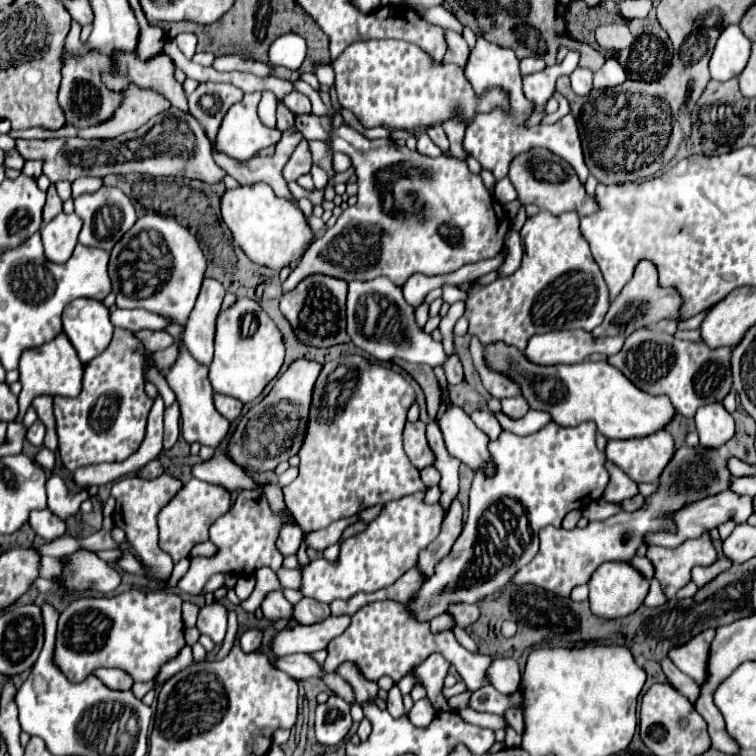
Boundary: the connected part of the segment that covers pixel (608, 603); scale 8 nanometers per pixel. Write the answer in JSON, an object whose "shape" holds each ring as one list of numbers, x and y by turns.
{"shape":[[609,561,609,563,601,565,589,581,591,611,593,611,593,615,605,617,605,619,619,619,619,617,631,615,643,605,647,591,649,591,649,581,643,579,629,563]]}

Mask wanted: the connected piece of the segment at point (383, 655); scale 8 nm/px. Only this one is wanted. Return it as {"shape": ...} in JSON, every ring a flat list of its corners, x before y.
{"shape":[[377,601,377,603,369,603,369,605,361,607,353,615,347,631,327,645,327,651,329,651,329,655,327,655,327,661,323,663,325,675,321,679,333,689,335,695,345,699,347,703,355,701,353,691,341,677,335,675,335,669,343,661,357,663,361,673,371,681,377,681,379,677,389,675,397,683,403,675,407,675,417,663,425,661,431,653,441,653,457,669,457,673,461,675,461,679,465,681,469,691,477,691,479,687,487,685,485,671,491,663,491,657,481,655,481,653,469,653,465,647,461,647,459,641,455,639,453,631,433,635,429,631,429,623,417,623,409,615,405,605,395,603,395,601]]}

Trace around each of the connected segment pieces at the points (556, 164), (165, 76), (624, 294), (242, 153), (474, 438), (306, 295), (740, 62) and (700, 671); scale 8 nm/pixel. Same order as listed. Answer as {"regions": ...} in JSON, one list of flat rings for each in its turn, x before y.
{"regions":[[[533,147,533,151,517,155,509,167,509,179,517,189,519,201,523,205,537,205,553,215,561,215,565,211,577,211,581,217,585,217,597,211,597,201,587,197,585,187,581,185,573,167,559,155,553,155,549,149]],[[113,51,115,59,121,59,125,63,129,79,141,89,149,89,165,97,171,107,177,107,185,113,187,109,187,93,183,85,175,79,175,63,167,53,153,55,153,59,141,61,141,57,133,51]],[[641,261,635,269,633,279,621,289,617,299,611,301,611,307,605,315,605,321,601,325,603,335,631,335,635,329,641,329,645,325,655,325,661,319,675,319,679,315,681,297,675,289,661,289,657,283,657,269,649,261]],[[247,93,243,101,227,111,215,141,219,151,233,159,247,161,281,139,281,131,269,129,261,123,257,115,259,101,261,93]],[[461,407,445,411,439,419,439,427,443,431,449,455,457,457,471,471,485,471,485,475,493,475,493,463,489,463,487,449,489,437,475,427,471,417]],[[313,275,303,279,291,293,281,297,281,315,293,327,295,337,309,347,333,347,339,343,349,343,349,335,345,331,345,291,347,283,341,279]],[[737,25,725,27,709,61,711,77,721,83,739,77,749,61,749,51,751,41,741,33,741,29]],[[707,629,689,643,669,651,669,659,697,685,705,683,705,661,709,661,709,643,713,643,713,639,715,631]]]}

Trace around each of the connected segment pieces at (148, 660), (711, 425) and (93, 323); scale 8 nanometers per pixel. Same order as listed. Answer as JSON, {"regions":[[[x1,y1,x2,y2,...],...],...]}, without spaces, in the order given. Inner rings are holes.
{"regions":[[[129,589,115,597,77,599,59,615,55,663,71,683,85,681,93,671,109,689,127,691,133,681,147,683,157,675,159,665,175,657,185,645,181,603,175,593,139,589],[101,667,119,667,121,671]],[[705,405,695,415,697,433,703,447,723,447,735,435,735,421,723,405]],[[75,299,63,311,63,333,73,343,79,359,89,363,113,339,109,309,97,299]]]}

